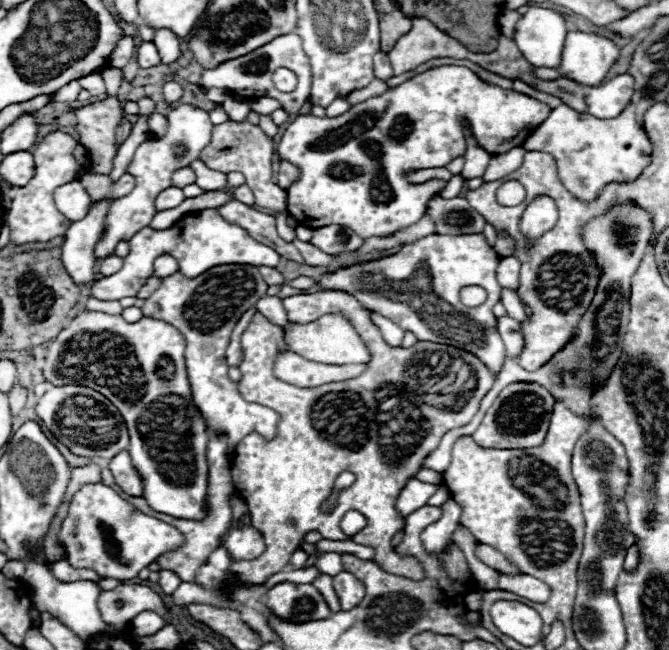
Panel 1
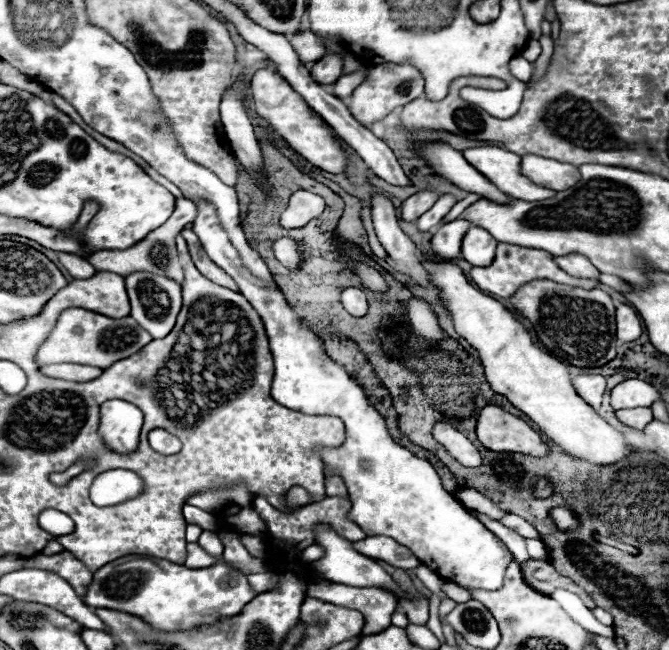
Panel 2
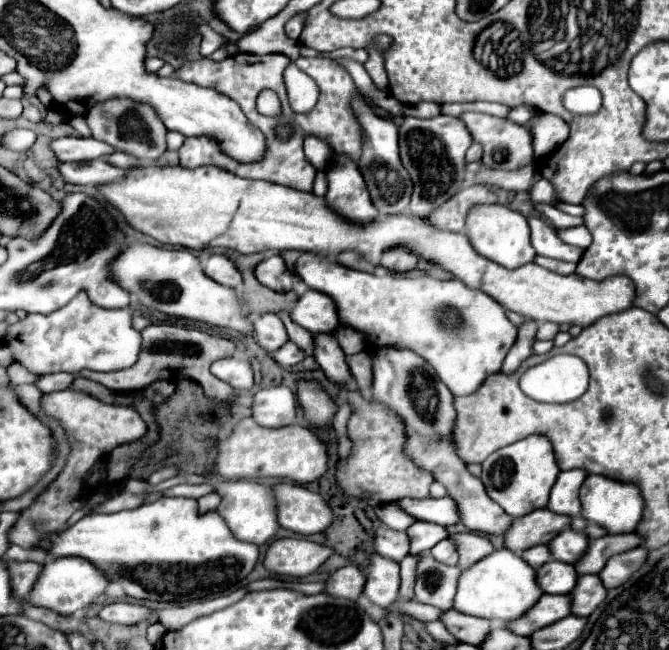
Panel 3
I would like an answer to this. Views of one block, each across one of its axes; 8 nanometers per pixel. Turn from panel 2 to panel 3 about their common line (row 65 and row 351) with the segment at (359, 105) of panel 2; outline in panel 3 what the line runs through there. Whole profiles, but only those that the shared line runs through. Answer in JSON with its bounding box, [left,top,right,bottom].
[372,348,512,534]

